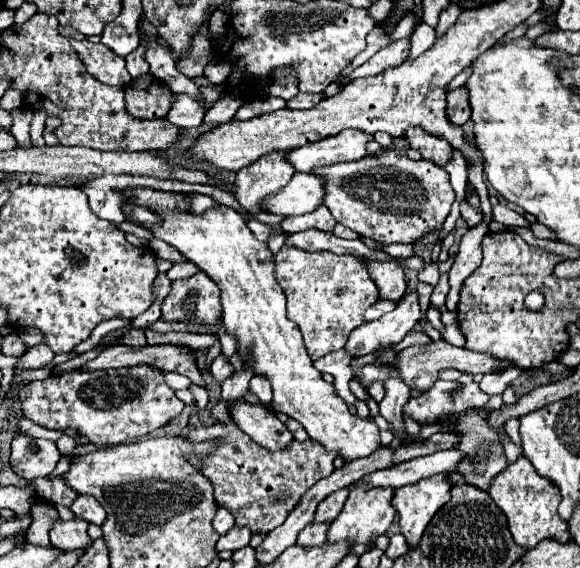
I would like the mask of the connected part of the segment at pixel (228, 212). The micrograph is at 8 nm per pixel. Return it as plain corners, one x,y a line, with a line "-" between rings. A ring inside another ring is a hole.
152,187
126,189
124,195
126,201
146,207
162,219
160,225
140,223
142,227
178,249
184,259
198,265
220,287
224,329
238,339
240,357
250,353
256,375
268,375
274,391
272,409
302,423
312,439
328,447
328,451
338,451
346,463
376,451
376,447
380,447
378,425
352,415
334,385
326,383
322,373
314,369
312,359
308,359
308,353
304,351
298,325
286,317
286,295
274,279
274,255
266,243
252,235
244,217
224,205
194,215
190,201
184,195
164,193

